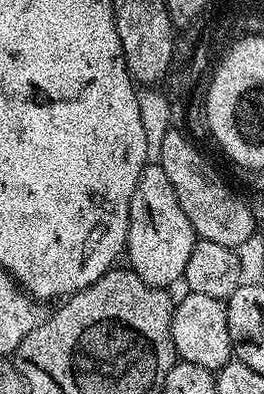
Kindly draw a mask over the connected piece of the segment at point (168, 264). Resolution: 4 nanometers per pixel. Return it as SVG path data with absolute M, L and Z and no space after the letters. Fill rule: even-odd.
M146 164L145 170L139 175L139 183L135 183L135 195L131 195L125 240L128 268L139 275L143 283L160 289L173 287L176 281L178 284L184 278L187 259L191 259L193 244L198 239L191 227L191 219L187 219L183 207L179 207L179 199L175 199L175 187L171 187L167 171L163 171L161 164Z

